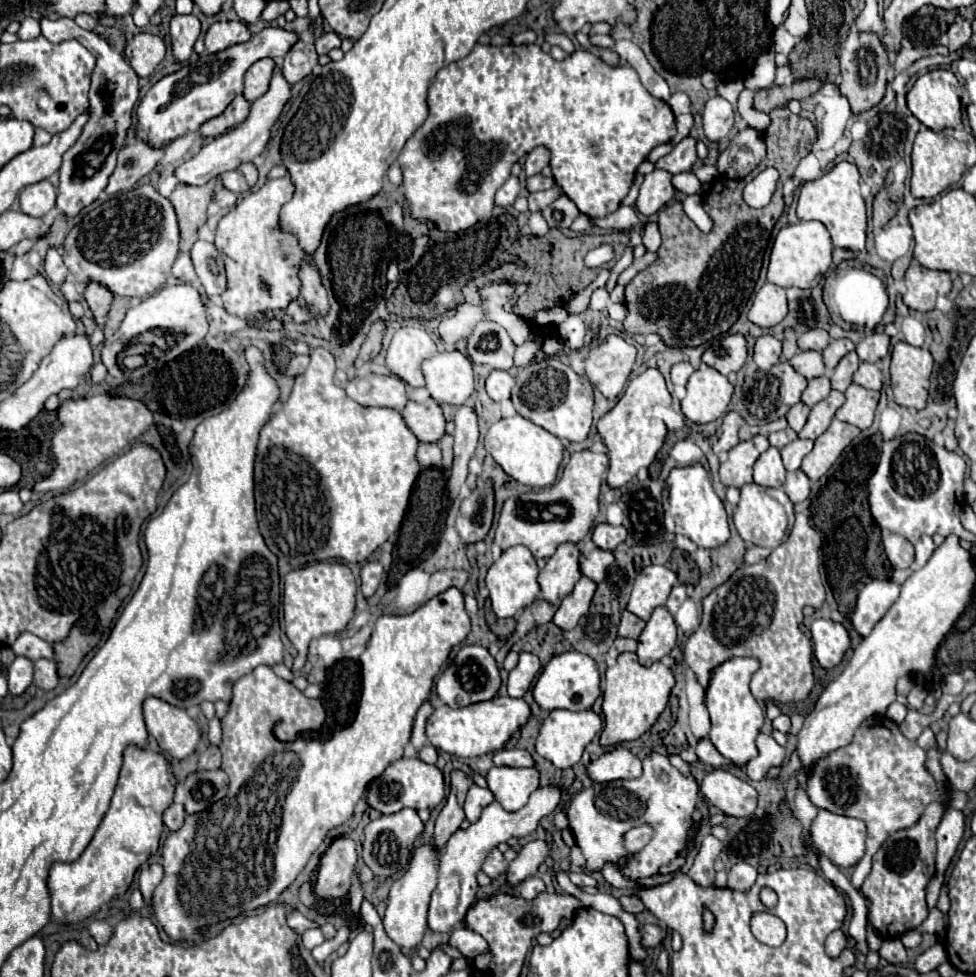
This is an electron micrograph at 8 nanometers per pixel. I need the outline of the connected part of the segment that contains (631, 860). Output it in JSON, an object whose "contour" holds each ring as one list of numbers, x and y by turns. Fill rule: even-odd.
{"contour":[[652,752,642,760,642,776,634,780,614,780,606,784,592,784,586,790,580,790,572,796,572,802,566,810,570,820,570,830,574,834,576,846,582,850,586,858,588,872,600,872,604,864,616,864,622,868,622,874,630,880,650,878,658,874,660,866,670,864,678,852,686,846,688,830,692,826,692,812,698,800,698,784,694,776,684,776,678,772,666,756],[650,824,654,828,654,836,646,846,646,854,630,854,624,848,624,834,634,828],[638,868,644,868,646,874,636,874]]}

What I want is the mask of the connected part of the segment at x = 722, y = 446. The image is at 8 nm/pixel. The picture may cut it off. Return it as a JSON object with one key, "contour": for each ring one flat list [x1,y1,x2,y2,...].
{"contour":[[728,412,724,416,724,422,718,430,718,444,716,444,716,448,720,452,728,452,730,448,734,448,740,442,738,440,738,430,740,430,742,424,744,424,744,420,736,412]]}

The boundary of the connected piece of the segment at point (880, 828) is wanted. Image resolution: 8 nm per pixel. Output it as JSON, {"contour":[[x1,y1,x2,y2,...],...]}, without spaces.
{"contour":[[868,724,858,728,850,746,828,754,814,766,806,782,806,794,814,806,858,818,866,824,866,854,856,864,850,878,854,888,860,888,872,868,874,852,890,834,914,826,930,802,946,802,946,792,938,788,926,768,926,750,902,736,898,728,892,732,886,726]]}

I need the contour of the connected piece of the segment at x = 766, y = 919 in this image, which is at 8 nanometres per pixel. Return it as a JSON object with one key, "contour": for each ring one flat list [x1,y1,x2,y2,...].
{"contour":[[754,912,752,920,750,920,750,926,752,926,752,934,762,944,780,946,784,942,786,928,784,928,784,922,778,916,772,916,768,912]]}

